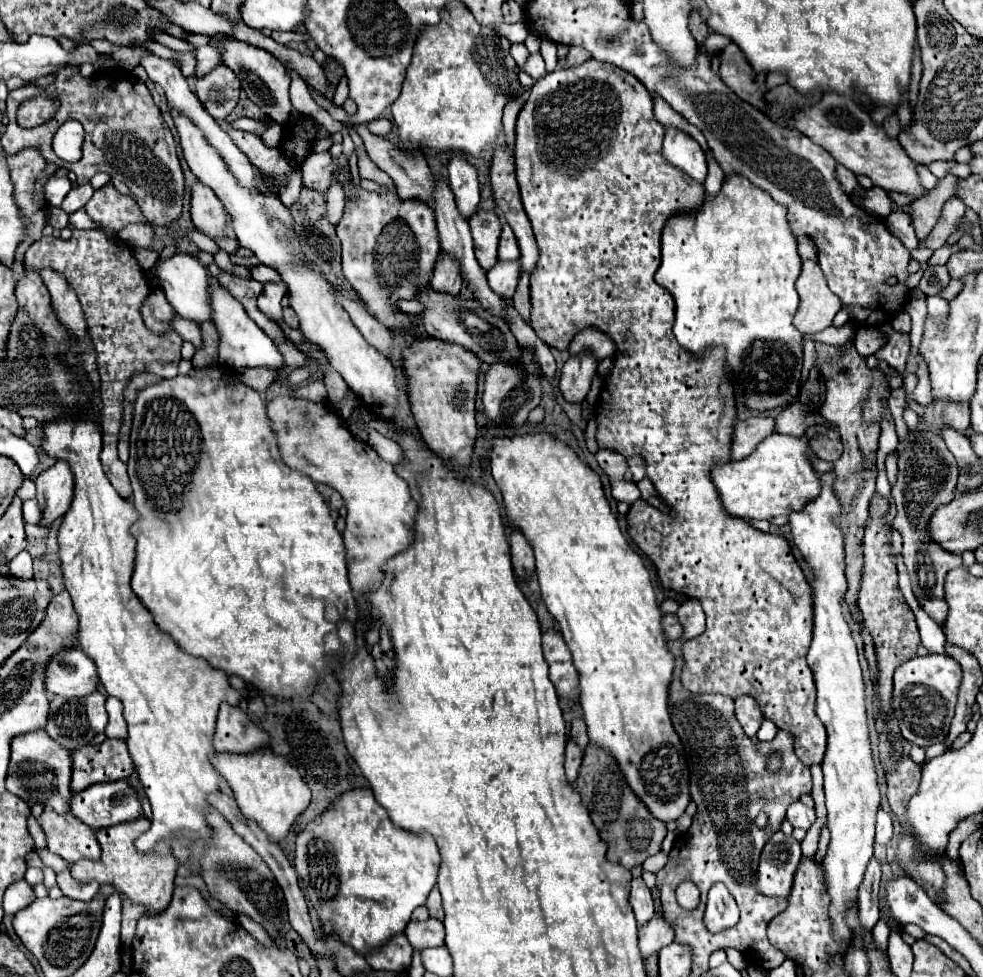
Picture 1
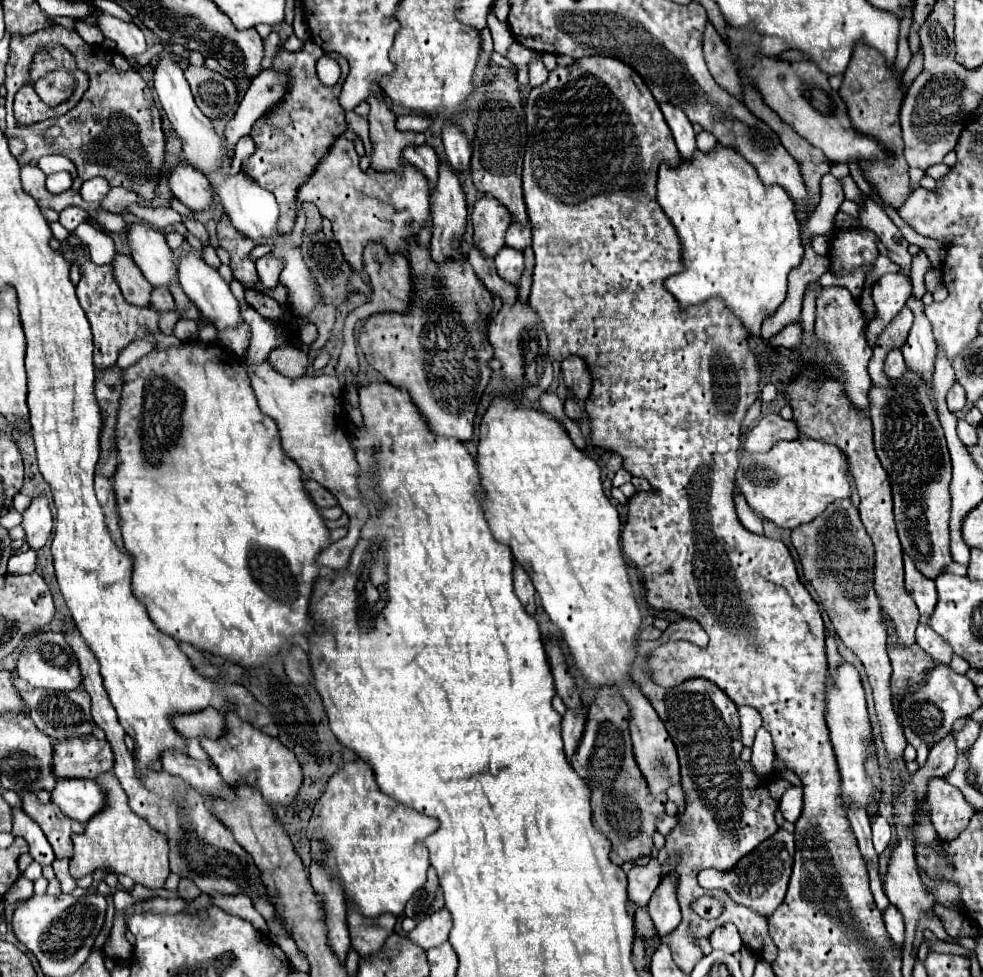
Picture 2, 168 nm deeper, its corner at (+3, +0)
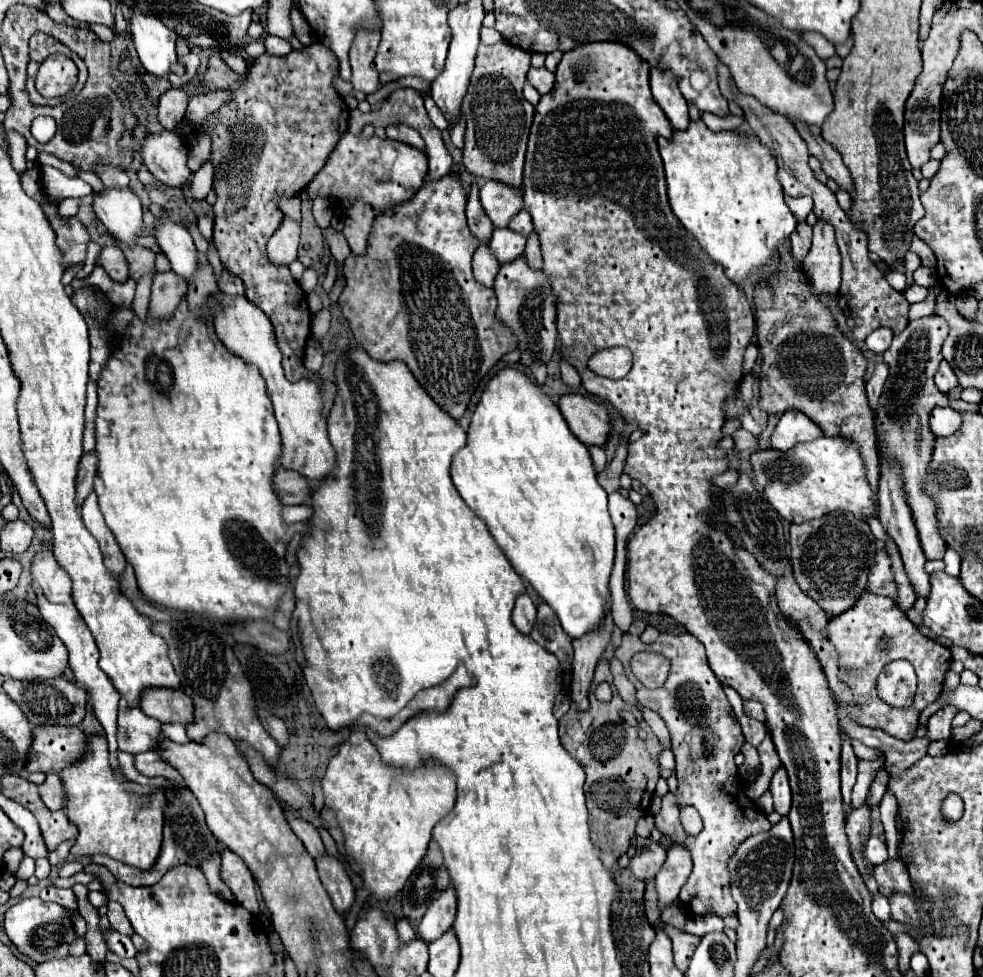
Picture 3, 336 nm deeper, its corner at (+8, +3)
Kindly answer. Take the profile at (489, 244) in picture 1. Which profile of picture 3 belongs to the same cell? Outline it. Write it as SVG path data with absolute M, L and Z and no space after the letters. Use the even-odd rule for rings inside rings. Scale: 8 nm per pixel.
M486 180L480 188L480 202L494 228L506 228L510 218L522 208L522 192L496 184L496 180Z

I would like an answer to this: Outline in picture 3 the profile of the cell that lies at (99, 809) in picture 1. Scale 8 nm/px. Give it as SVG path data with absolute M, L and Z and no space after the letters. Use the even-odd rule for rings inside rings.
M48 774L46 782L38 788L44 804L50 810L64 810L66 808L66 788L58 774Z

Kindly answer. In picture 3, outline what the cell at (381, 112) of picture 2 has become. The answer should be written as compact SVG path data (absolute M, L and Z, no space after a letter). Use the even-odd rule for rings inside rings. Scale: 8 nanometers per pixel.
M370 32L356 40L350 52L350 66L352 66L352 86L364 94L372 94L378 90L380 80L378 72L372 70L372 60L380 42L380 32Z

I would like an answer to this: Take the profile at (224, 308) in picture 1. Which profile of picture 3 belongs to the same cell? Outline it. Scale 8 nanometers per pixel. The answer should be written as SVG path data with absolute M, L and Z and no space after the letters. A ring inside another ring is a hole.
M164 218L156 222L154 236L158 240L160 250L168 256L172 270L186 282L192 282L196 270L200 268L198 262L198 250L192 242L190 232L170 218Z

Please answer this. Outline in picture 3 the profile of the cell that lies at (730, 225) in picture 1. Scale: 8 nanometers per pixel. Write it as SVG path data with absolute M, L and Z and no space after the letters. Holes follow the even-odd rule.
M690 122L688 130L674 132L672 140L658 140L658 150L664 162L668 200L674 216L680 224L698 240L702 250L714 264L724 268L724 274L744 292L744 282L754 270L772 266L778 246L790 240L796 230L796 218L784 202L784 192L776 180L776 160L768 148L760 144L756 136L744 136L740 132L710 132L704 122Z

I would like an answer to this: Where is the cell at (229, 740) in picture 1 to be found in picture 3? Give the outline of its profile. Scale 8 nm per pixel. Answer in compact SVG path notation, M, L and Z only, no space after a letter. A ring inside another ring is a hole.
M152 688L152 692L144 692L144 704L140 704L140 708L146 716L152 716L162 724L190 724L194 720L192 698L182 690Z

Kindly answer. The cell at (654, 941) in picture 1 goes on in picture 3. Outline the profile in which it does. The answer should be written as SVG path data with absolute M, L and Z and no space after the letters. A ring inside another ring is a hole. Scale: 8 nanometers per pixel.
M674 844L668 850L668 858L662 866L662 870L656 874L656 894L658 894L658 908L664 910L666 906L674 904L678 900L678 892L686 878L692 872L692 858L688 856L688 850Z

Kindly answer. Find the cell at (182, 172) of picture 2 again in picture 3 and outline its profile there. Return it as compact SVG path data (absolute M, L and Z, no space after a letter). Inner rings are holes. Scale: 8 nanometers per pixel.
M150 134L142 144L142 158L146 168L154 174L158 182L172 188L182 188L188 184L192 172L186 166L186 146L172 134Z

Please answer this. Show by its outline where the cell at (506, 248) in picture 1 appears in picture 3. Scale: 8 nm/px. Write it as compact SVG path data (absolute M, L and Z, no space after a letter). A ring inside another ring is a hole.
M522 208L522 210L510 220L508 228L510 228L512 232L518 232L518 234L522 234L522 236L528 236L528 234L532 232L532 218L530 218L530 214Z

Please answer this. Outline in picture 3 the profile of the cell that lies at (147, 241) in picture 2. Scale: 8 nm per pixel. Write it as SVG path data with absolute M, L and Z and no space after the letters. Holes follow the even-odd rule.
M106 188L100 194L94 194L94 212L116 242L132 248L136 246L144 224L142 224L142 206L138 196L126 190Z

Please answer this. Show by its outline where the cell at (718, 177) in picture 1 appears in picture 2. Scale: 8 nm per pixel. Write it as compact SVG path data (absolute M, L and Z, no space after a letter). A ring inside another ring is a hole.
M701 131L699 135L697 135L697 147L701 149L701 151L711 151L713 147L715 147L715 143L717 143L717 139L713 137L713 135L709 135L707 131Z

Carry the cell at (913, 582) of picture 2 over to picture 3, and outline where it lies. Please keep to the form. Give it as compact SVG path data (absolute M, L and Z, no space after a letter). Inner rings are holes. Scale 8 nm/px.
M882 468L880 476L880 488L878 488L878 502L880 502L880 522L884 524L890 538L896 542L902 562L908 574L910 584L914 586L914 592L918 598L926 598L930 594L930 576L924 570L924 554L920 552L920 544L916 540L916 528L912 528L912 516L908 516L908 504L904 504L904 496L900 496L900 480L896 480L896 472L892 468Z

